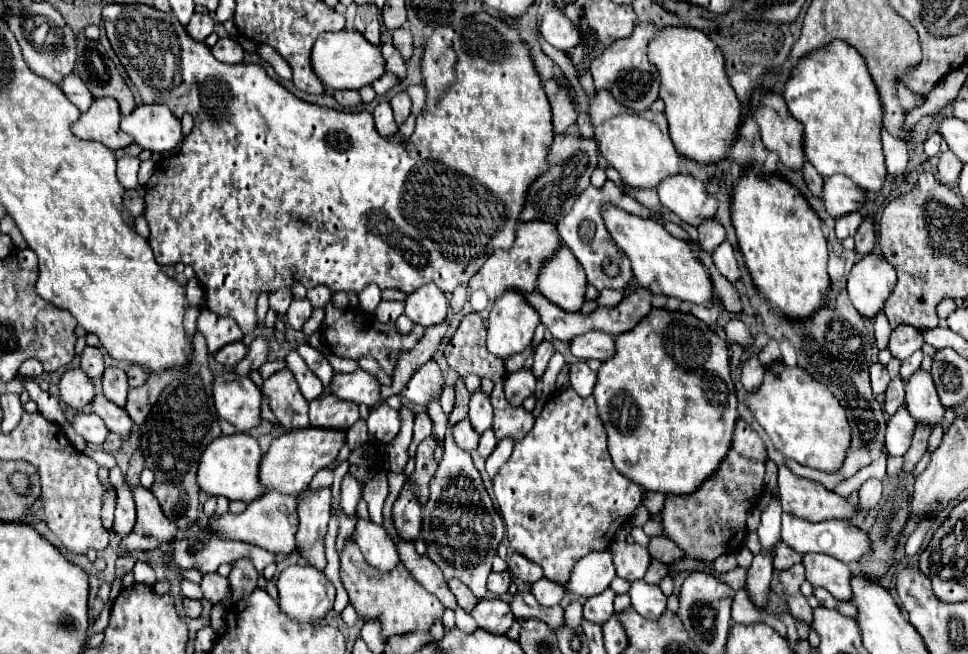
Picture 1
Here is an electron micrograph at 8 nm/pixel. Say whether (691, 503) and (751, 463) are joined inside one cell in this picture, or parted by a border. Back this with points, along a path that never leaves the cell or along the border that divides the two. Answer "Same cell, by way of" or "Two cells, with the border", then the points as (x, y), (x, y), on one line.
Same cell, by way of (721, 474)

